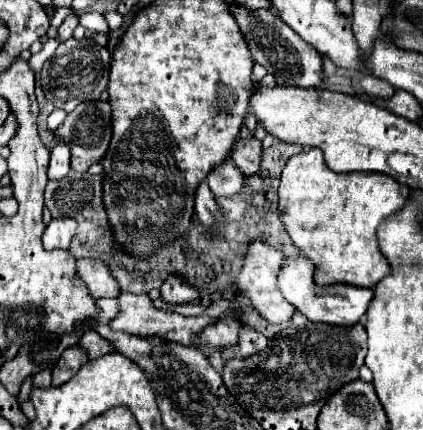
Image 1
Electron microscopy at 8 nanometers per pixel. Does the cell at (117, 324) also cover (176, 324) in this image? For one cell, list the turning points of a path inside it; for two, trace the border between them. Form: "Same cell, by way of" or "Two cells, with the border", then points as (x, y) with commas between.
Same cell, by way of (152, 315)

